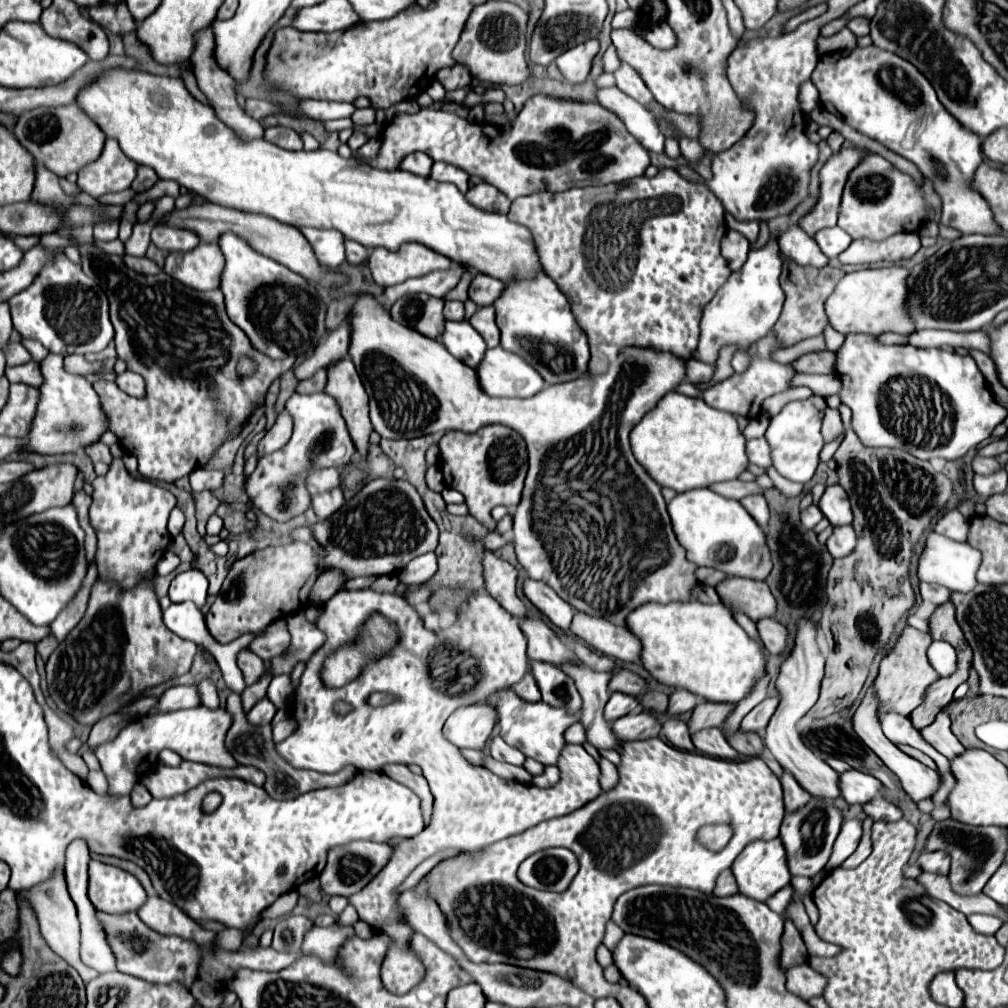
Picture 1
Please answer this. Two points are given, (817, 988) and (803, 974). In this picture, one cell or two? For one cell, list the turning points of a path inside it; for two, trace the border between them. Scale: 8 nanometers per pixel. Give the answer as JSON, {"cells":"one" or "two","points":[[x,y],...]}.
{"cells":"one","points":[[803,986]]}

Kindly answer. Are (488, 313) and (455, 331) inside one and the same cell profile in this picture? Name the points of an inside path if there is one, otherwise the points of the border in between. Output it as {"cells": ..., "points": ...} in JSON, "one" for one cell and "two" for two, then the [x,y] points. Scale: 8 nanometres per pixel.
{"cells":"two","points":[[469,320],[470,324],[480,333],[480,336],[483,336],[483,339],[486,341],[487,344],[487,349]]}

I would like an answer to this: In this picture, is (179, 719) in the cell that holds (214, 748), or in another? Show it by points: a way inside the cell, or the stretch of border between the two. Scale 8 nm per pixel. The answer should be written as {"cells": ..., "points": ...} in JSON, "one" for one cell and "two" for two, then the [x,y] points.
{"cells":"one","points":[[206,731]]}

